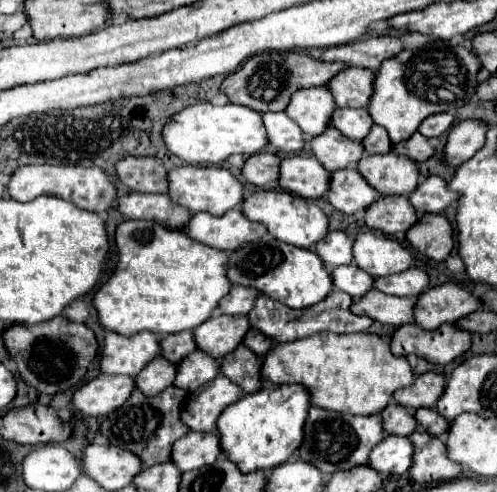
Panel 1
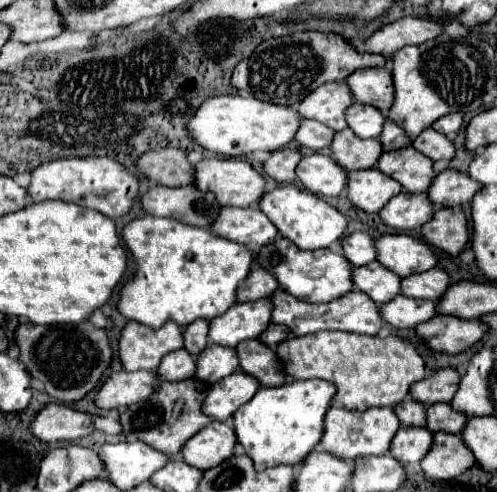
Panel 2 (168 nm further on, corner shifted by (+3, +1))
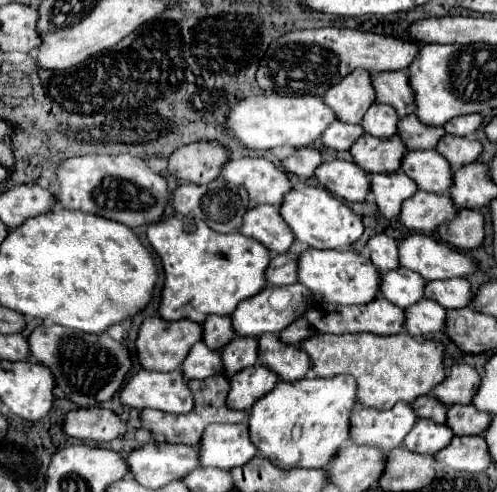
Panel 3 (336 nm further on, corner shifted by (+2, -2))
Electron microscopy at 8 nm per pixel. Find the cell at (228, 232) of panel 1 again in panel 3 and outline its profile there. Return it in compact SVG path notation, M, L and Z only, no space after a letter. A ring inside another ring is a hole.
M261 205L245 211L239 231L241 235L257 239L265 247L269 247L269 251L277 253L287 253L293 243L293 233L281 219L279 209L273 205Z

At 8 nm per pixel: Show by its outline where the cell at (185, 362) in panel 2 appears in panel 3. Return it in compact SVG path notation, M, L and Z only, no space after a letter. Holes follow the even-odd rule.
M195 343L189 355L181 363L181 373L185 379L207 379L221 373L221 355L209 351L205 343Z

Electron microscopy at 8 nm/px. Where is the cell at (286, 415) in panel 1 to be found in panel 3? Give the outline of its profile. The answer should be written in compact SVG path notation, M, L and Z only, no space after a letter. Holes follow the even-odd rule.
M337 375L331 379L303 377L301 381L279 381L249 411L249 439L259 455L277 467L325 469L339 445L349 437L349 411L355 405L355 379Z

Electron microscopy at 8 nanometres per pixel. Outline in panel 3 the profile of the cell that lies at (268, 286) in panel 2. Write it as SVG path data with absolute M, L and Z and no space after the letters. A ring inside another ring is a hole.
M285 253L285 255L277 255L267 271L265 271L265 279L269 287L281 287L281 285L291 285L297 281L295 277L295 267L293 267L293 253Z

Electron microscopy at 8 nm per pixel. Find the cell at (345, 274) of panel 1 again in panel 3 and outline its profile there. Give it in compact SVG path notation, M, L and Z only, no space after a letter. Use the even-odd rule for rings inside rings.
M399 267L395 271L381 273L379 293L393 305L405 309L423 297L423 287L425 287L425 281L421 279L421 275Z

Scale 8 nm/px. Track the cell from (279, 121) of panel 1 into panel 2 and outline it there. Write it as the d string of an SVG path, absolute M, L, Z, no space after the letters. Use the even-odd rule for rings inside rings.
M304 120L298 134L296 134L296 140L304 146L304 148L312 148L312 150L322 150L322 148L328 148L334 140L334 130L316 122L316 120Z

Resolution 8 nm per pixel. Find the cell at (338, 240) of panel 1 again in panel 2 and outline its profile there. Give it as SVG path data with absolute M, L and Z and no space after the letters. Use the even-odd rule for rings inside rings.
M354 232L342 240L342 248L346 252L346 258L352 266L370 264L376 260L376 246L374 238L370 238L366 232Z

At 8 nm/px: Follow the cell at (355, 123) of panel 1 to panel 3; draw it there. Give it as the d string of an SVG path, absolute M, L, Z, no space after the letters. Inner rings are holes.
M373 103L367 113L361 119L361 127L365 129L365 133L373 135L373 137L391 137L397 131L397 113L393 107L389 105L377 105Z

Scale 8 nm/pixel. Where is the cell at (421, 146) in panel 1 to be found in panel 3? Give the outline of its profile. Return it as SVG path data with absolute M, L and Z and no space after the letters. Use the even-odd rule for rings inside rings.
M445 135L439 139L435 151L439 151L453 169L459 169L467 163L473 163L481 153L481 143L477 139L465 139L455 135Z

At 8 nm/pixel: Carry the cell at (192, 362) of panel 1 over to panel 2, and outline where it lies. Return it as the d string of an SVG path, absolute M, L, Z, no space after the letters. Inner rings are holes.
M208 344L202 354L198 354L196 378L204 382L220 382L228 374L240 368L236 360L236 348L224 348L220 344Z

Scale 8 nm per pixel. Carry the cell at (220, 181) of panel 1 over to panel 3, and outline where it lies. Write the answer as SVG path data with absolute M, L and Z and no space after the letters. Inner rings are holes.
M263 157L231 159L221 169L221 179L247 191L251 205L281 205L283 195L291 189L287 173Z

